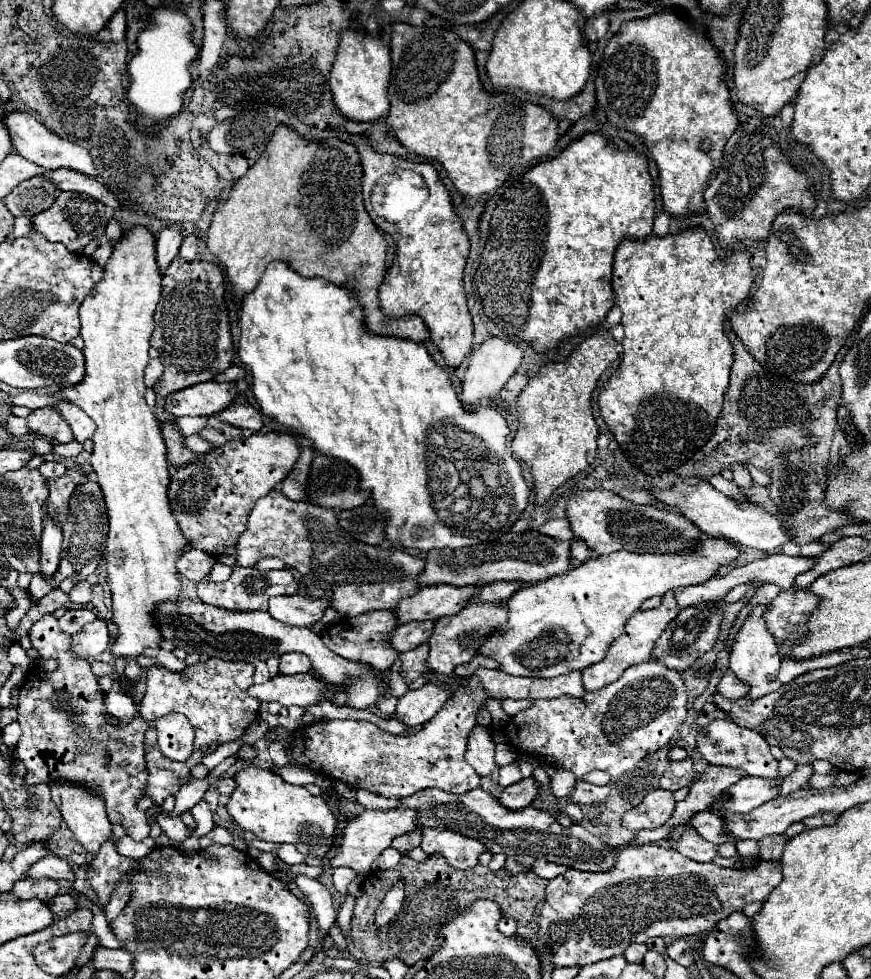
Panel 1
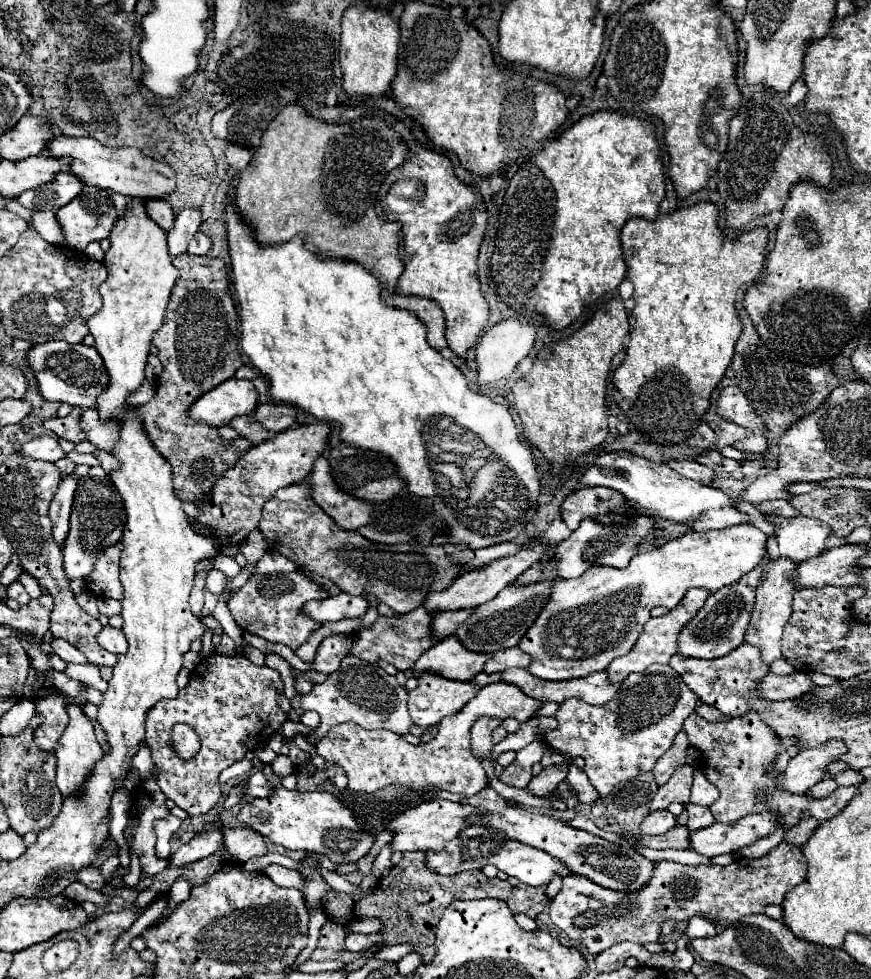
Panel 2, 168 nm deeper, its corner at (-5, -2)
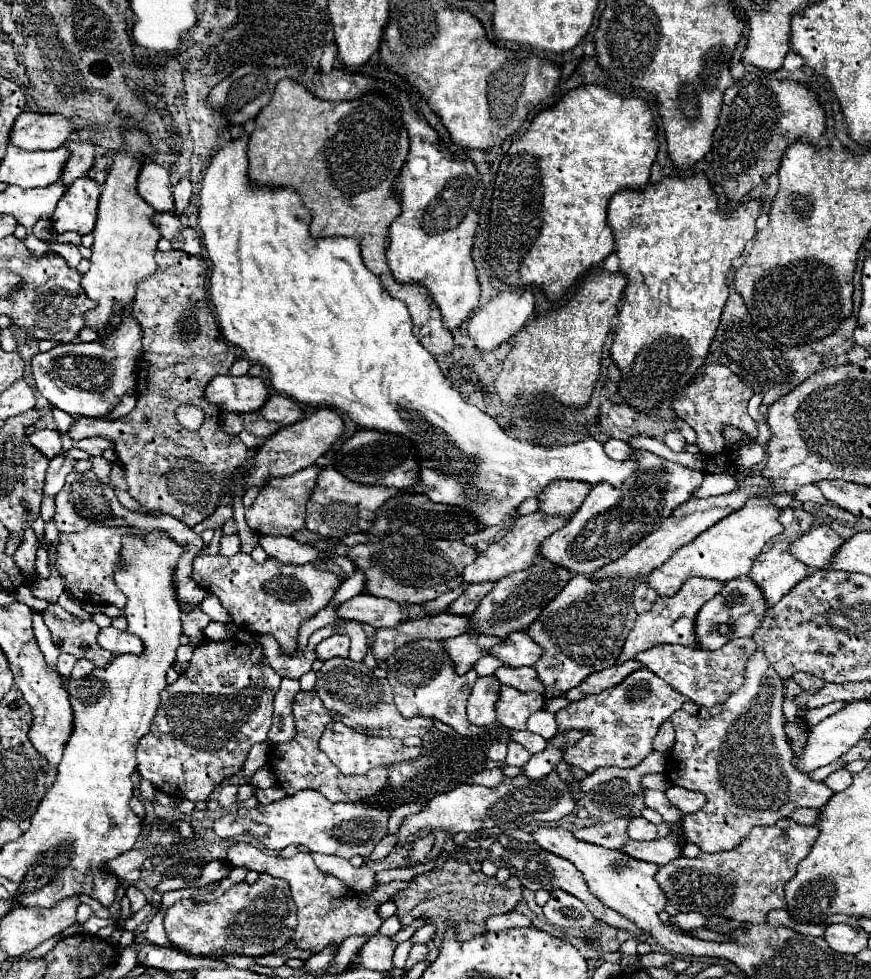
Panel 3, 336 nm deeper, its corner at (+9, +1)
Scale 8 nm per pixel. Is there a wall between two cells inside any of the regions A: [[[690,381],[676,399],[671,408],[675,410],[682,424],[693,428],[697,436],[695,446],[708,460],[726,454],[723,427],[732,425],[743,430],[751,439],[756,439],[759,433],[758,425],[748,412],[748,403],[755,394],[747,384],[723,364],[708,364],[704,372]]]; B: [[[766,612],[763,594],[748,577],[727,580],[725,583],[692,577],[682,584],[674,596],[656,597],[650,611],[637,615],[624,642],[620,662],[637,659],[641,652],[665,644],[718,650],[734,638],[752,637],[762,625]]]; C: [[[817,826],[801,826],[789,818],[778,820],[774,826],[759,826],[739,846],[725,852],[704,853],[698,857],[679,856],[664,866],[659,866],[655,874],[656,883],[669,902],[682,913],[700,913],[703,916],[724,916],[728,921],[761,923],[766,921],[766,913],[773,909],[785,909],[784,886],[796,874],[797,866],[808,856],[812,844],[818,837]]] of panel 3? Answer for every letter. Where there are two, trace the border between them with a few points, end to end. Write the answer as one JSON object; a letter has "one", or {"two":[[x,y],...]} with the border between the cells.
{"A":"one","B":{"two":[[723,583],[711,598],[699,608],[695,616],[693,623],[695,646]]},"C":"one"}

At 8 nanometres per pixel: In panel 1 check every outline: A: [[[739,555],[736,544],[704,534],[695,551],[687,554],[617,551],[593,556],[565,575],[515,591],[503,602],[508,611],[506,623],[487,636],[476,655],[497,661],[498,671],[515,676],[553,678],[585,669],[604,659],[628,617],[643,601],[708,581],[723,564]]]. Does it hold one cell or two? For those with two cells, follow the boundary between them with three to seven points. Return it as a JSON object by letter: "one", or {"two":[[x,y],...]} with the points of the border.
{"A":"one"}

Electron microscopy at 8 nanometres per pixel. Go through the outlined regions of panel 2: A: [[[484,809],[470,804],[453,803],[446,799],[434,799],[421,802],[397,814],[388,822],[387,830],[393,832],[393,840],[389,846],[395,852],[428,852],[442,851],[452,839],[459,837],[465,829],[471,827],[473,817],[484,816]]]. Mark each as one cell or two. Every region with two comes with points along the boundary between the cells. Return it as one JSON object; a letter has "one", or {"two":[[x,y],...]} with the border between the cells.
{"A":"one"}

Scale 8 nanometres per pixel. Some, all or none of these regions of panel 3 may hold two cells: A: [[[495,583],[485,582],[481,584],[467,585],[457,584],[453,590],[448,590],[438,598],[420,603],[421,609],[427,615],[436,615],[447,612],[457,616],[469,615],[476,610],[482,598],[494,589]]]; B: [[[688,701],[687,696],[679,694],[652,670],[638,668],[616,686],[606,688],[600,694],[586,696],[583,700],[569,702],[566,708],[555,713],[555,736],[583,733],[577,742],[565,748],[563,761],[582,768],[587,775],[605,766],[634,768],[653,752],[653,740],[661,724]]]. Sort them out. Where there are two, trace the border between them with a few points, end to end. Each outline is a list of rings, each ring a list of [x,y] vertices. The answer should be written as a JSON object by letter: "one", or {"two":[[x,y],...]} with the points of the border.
{"A":{"two":[[468,585],[456,598],[445,611]]},"B":"one"}

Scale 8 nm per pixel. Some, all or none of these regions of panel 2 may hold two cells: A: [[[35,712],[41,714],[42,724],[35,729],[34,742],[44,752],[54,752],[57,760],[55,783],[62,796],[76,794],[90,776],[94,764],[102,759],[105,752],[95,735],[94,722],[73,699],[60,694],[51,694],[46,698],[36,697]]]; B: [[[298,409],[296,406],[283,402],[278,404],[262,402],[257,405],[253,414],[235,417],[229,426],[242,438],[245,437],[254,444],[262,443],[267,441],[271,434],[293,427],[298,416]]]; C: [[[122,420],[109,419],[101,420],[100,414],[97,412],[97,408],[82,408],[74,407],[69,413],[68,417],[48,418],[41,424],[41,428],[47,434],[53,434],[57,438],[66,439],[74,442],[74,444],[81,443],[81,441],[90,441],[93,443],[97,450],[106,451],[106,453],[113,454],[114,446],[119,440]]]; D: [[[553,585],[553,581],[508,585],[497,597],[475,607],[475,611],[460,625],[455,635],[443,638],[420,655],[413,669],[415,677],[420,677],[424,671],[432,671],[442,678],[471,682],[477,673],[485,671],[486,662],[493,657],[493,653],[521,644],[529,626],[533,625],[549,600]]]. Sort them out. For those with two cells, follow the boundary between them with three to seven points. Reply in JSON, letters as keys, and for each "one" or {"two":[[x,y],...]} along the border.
{"A":{"two":[[69,699],[66,706],[67,724],[59,736],[53,751]]},"B":{"two":[[253,414],[261,424],[271,433]]},"C":{"two":[[83,410],[79,419],[79,426],[87,439]]},"D":{"two":[[456,634],[455,636],[465,648],[475,652],[490,652],[492,654]]}}

